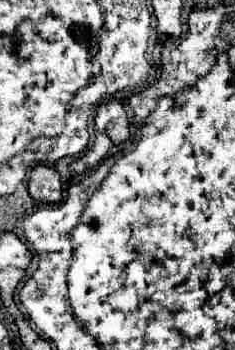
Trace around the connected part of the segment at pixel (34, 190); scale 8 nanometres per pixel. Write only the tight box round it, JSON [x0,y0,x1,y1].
[29,165,63,203]

